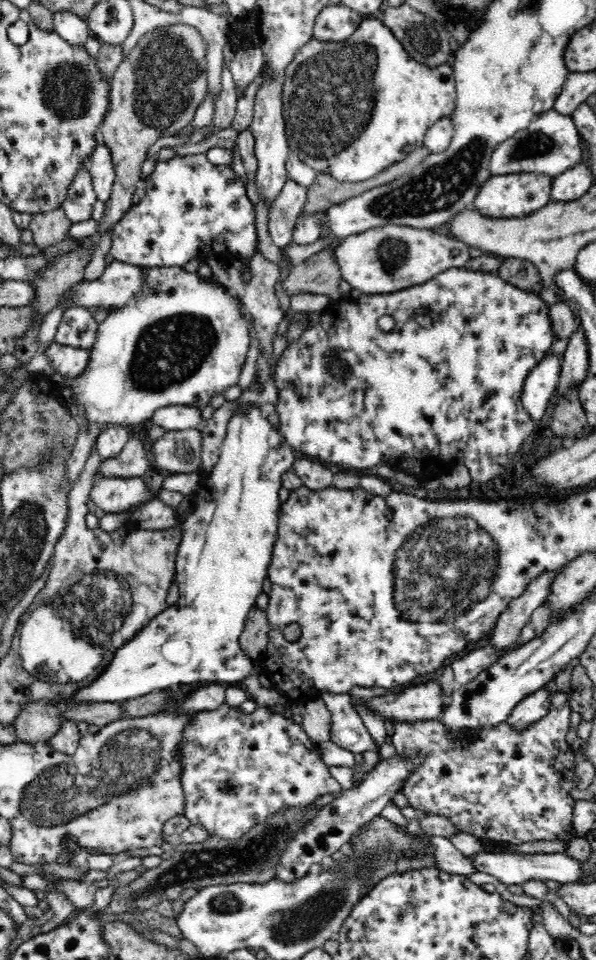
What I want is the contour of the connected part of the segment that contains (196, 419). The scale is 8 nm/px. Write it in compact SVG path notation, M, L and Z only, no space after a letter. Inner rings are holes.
M197 406L164 407L153 414L153 422L170 431L197 429L203 423L202 411Z

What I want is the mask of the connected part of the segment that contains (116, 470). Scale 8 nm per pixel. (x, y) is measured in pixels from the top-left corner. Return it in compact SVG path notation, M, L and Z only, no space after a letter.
M131 438L124 449L112 459L103 459L95 479L130 479L142 477L149 471L148 451L142 441Z

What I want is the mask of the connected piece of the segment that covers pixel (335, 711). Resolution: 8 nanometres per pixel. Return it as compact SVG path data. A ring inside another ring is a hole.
M322 692L319 696L328 707L332 719L332 741L350 752L366 750L379 753L380 746L372 738L352 704L354 698L348 694Z

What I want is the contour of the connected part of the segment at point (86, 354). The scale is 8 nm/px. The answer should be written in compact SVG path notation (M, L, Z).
M52 343L45 354L50 356L56 370L65 378L71 380L78 378L88 366L91 349L79 349L67 347L58 343Z

